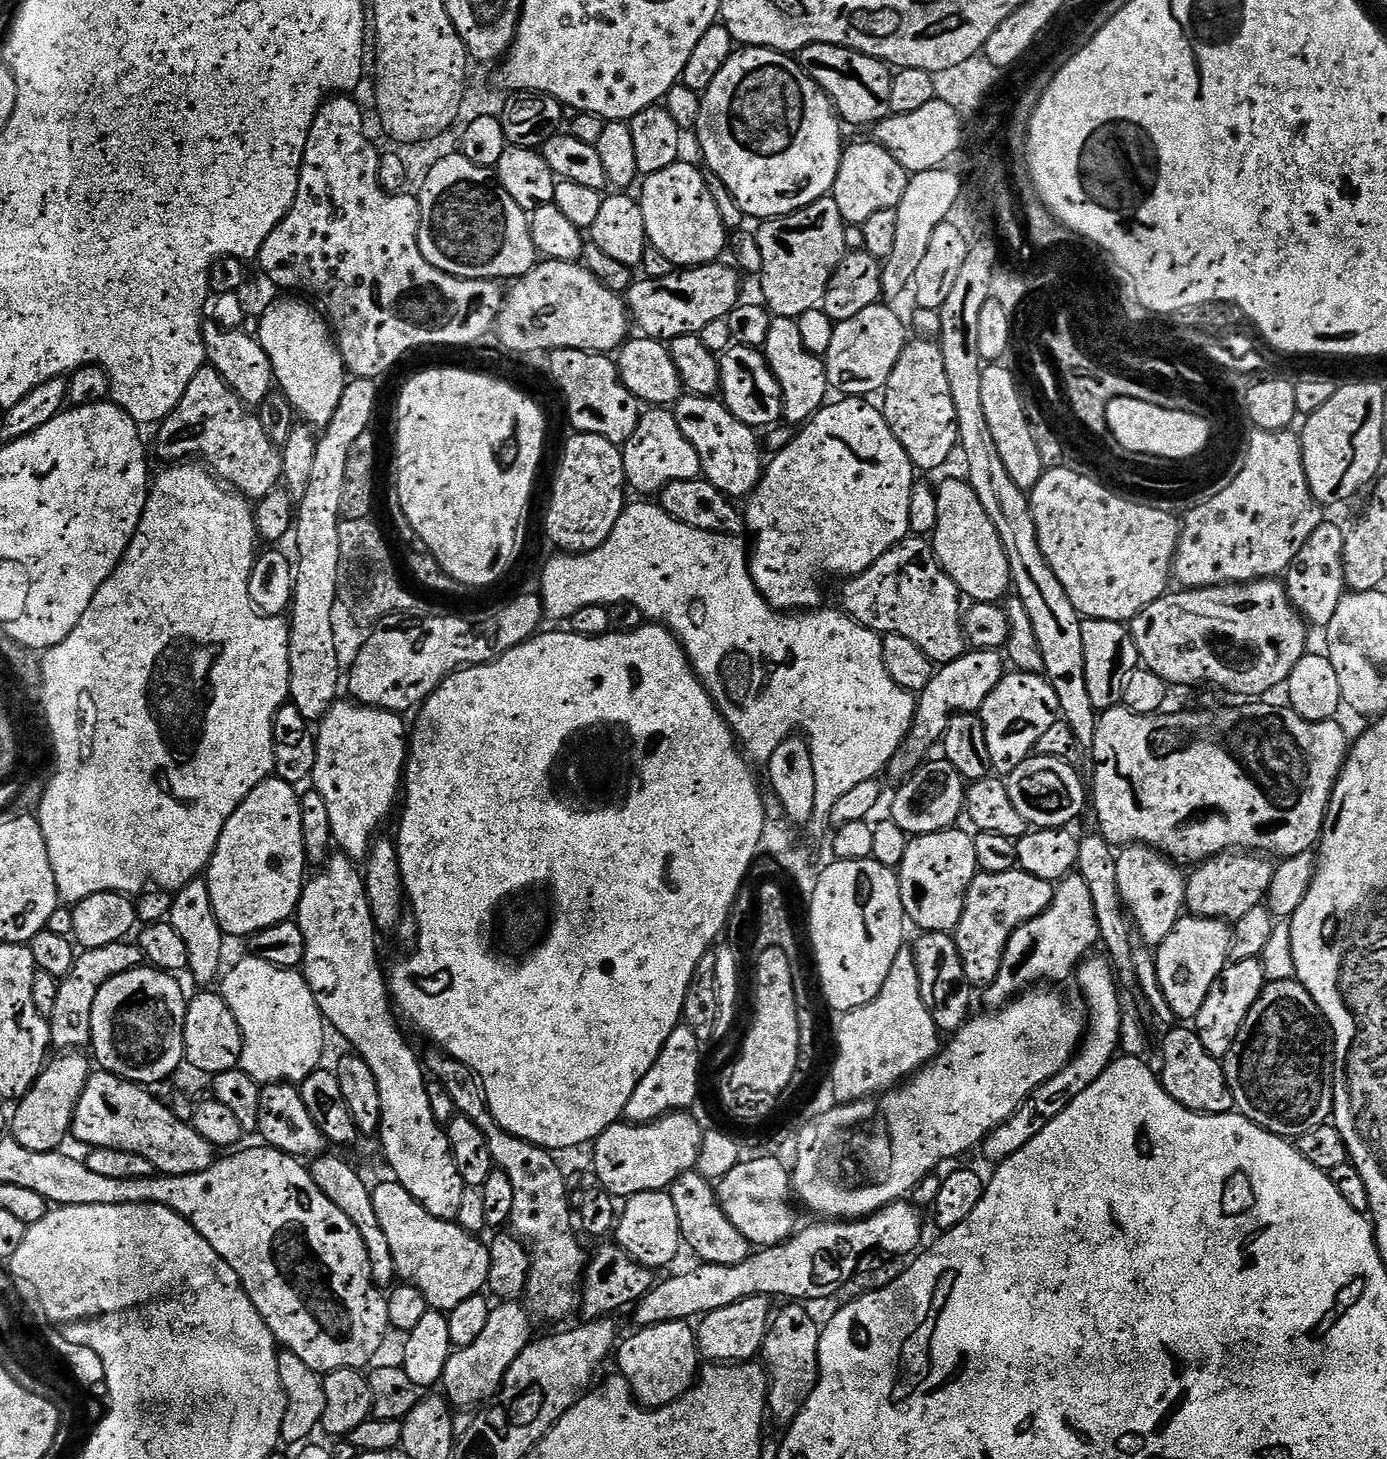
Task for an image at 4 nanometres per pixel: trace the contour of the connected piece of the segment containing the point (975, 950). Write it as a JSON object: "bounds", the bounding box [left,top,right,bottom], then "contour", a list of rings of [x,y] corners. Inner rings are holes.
{"bounds":[954,867,1053,986],"contour":[[[1019,867],[1002,874],[977,871],[970,882],[964,913],[954,933],[966,978],[973,986],[991,984],[1002,966],[1006,942],[1012,932],[1046,911],[1053,891],[1053,881],[1034,878],[1034,874],[1022,872]]]}

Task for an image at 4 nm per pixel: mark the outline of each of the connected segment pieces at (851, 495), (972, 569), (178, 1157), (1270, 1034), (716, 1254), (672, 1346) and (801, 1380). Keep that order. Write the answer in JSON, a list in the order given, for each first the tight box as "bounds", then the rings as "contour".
[{"bounds":[742,396,914,612],"contour":[[[859,396],[840,398],[837,401],[837,404],[832,404],[833,402],[825,403],[824,407],[795,433],[793,440],[780,452],[775,453],[771,457],[773,460],[769,459],[767,461],[764,475],[760,477],[758,486],[754,489],[752,495],[747,497],[745,504],[748,505],[743,505],[742,508],[744,527],[747,535],[752,535],[750,559],[748,561],[748,568],[752,572],[752,581],[754,586],[758,586],[760,593],[767,598],[768,603],[781,612],[802,612],[819,609],[821,607],[820,583],[827,576],[851,578],[862,574],[867,568],[874,566],[874,562],[878,562],[878,558],[882,558],[882,554],[886,554],[901,540],[905,539],[910,532],[910,498],[914,487],[914,479],[912,480],[914,465],[911,458],[906,454],[906,450],[902,450],[902,442],[898,442],[898,438],[894,438],[883,411],[877,405],[875,408],[874,405],[868,404],[872,402]]]},{"bounds":[930,479,1012,604],"contour":[[[941,479],[936,488],[938,502],[938,522],[936,531],[931,533],[930,543],[936,551],[938,562],[944,567],[944,573],[960,587],[961,593],[969,601],[978,604],[994,604],[1003,601],[1012,588],[1010,562],[1006,558],[1006,550],[998,538],[998,530],[994,530],[994,522],[990,522],[990,514],[982,510],[982,502],[978,502],[978,494],[965,480]]]},{"bounds":[71,1070,217,1176],"contour":[[[103,1070],[93,1071],[72,1118],[71,1139],[88,1144],[89,1149],[109,1148],[138,1154],[165,1176],[193,1176],[217,1159],[213,1148],[186,1120],[179,1120],[167,1103],[155,1100],[147,1087],[132,1084]]]},{"bounds":[1222,978,1336,1138],"contour":[[[1293,978],[1265,983],[1258,1002],[1254,1002],[1250,1014],[1246,1014],[1246,1022],[1242,1022],[1242,1030],[1238,1030],[1238,1038],[1234,1042],[1234,1046],[1228,1051],[1228,1055],[1223,1057],[1222,1063],[1224,1065],[1224,1073],[1226,1074],[1226,1082],[1230,1086],[1230,1094],[1234,1094],[1235,1111],[1239,1112],[1241,1116],[1250,1118],[1250,1122],[1262,1126],[1262,1130],[1266,1130],[1275,1136],[1297,1138],[1310,1134],[1318,1126],[1327,1124],[1332,1120],[1334,1082],[1336,1081],[1336,1053],[1332,1042],[1332,1031],[1322,1014],[1322,1010],[1318,1010],[1314,998],[1310,998],[1310,990],[1306,990],[1306,986],[1302,986],[1299,980]]]},{"bounds":[670,1170,753,1266],"contour":[[[693,1170],[679,1176],[672,1183],[670,1191],[678,1214],[680,1239],[686,1245],[687,1251],[689,1248],[697,1256],[697,1261],[718,1266],[738,1266],[738,1262],[752,1255],[753,1245],[736,1229],[734,1222],[726,1218],[720,1199],[716,1196],[713,1181]]]},{"bounds":[614,1320,702,1410],"contour":[[[675,1320],[641,1327],[640,1332],[619,1341],[614,1361],[619,1375],[627,1380],[636,1403],[649,1410],[673,1404],[685,1396],[698,1379],[702,1357],[696,1346],[696,1330],[691,1323]]]},{"bounds":[762,1302,821,1426],"contour":[[[792,1302],[773,1315],[768,1333],[764,1339],[762,1360],[770,1377],[768,1382],[767,1411],[781,1426],[791,1424],[792,1420],[806,1406],[806,1398],[814,1390],[816,1380],[820,1377],[820,1359],[818,1346],[820,1345],[821,1325],[807,1312],[807,1307]]]}]

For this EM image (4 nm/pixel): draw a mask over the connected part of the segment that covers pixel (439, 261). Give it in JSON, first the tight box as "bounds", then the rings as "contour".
{"bounds":[418,154,538,282],"contour":[[[459,154],[440,159],[418,190],[419,250],[428,262],[463,280],[515,282],[538,263],[530,238],[529,213],[496,179],[493,169],[474,166]]]}

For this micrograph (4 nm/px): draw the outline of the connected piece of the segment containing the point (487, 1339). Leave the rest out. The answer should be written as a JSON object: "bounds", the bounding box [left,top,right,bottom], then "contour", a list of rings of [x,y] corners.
{"bounds":[442,1303,533,1410],"contour":[[[497,1303],[490,1318],[486,1318],[486,1326],[476,1341],[453,1351],[452,1357],[446,1362],[442,1381],[443,1395],[453,1409],[472,1410],[487,1405],[495,1397],[500,1391],[506,1370],[510,1370],[514,1358],[518,1358],[518,1354],[522,1354],[522,1350],[533,1339],[531,1323],[530,1313],[523,1303]]]}

